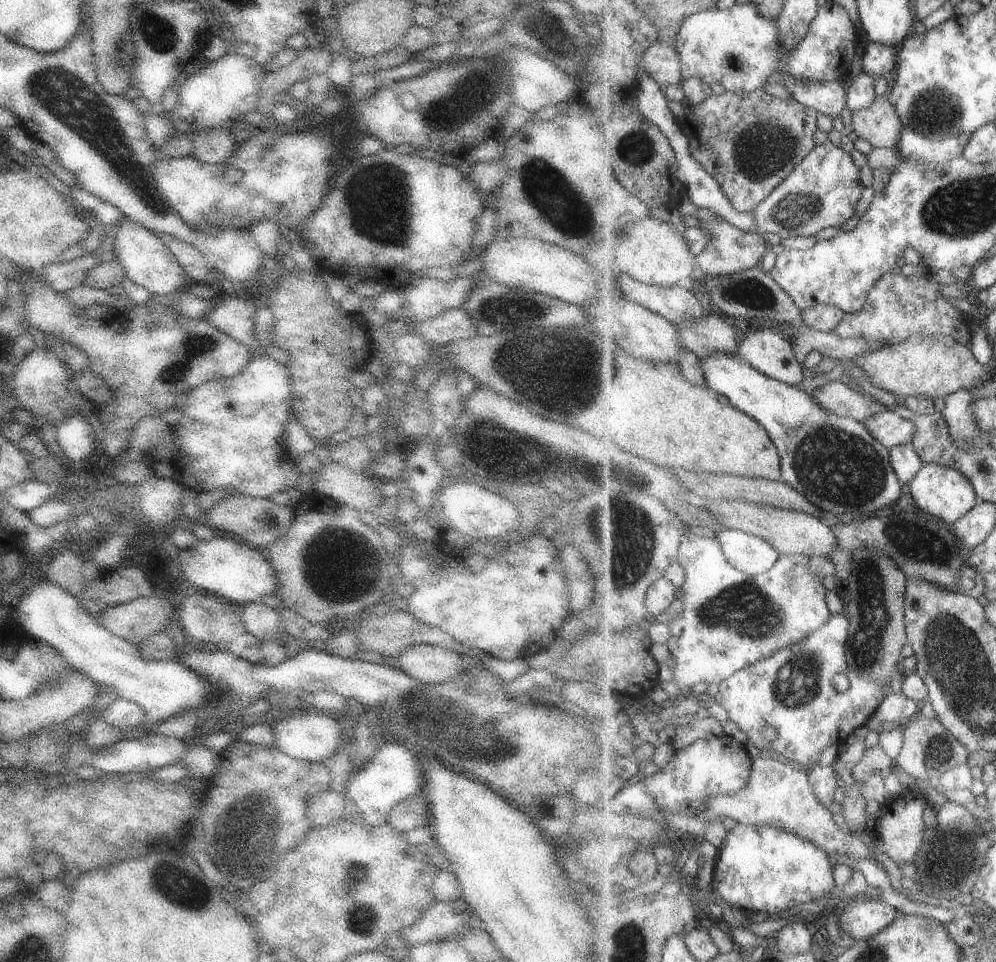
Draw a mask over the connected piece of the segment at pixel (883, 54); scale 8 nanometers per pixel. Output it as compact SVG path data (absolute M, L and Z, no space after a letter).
M869 42L866 50L862 58L864 72L874 76L874 79L888 76L894 68L899 67L900 51L896 47Z

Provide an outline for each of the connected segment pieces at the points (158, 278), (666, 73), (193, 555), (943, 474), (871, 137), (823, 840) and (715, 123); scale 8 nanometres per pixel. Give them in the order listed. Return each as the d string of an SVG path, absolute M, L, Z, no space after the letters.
M127 217L119 222L117 227L115 256L119 264L122 264L122 267L126 270L129 280L148 290L154 297L178 294L186 288L186 280L184 280L186 274L158 235Z
M660 40L648 48L641 66L660 85L679 84L685 78L683 60L676 44L670 45Z
M214 536L210 540L200 541L192 548L180 550L178 554L180 568L198 591L216 594L220 598L243 606L254 601L271 601L278 592L278 578L268 557L246 542L236 542L230 538Z
M925 462L923 470L920 470L920 473L914 478L908 491L908 499L914 500L919 509L952 525L959 522L980 504L979 495L971 479L956 467L942 463Z
M880 97L870 108L853 114L855 133L876 147L898 147L906 130L889 98Z
M759 757L754 762L751 782L743 790L708 796L705 799L706 808L722 818L729 817L737 823L770 823L776 827L783 827L804 839L812 840L820 847L826 847L836 857L850 855L854 858L874 860L874 853L870 850L867 837L856 836L834 822L834 812L814 791L809 769L771 757Z
M726 91L723 94L712 94L699 104L693 104L686 98L682 105L686 116L681 119L681 124L685 134L692 140L693 156L720 182L725 194L740 213L756 211L807 160L817 146L816 132L821 113L795 99L782 100L764 91L750 95Z

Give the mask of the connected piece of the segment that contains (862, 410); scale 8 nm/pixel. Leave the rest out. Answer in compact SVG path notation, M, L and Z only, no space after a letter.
M832 379L822 389L812 392L817 396L817 401L822 407L826 407L833 414L851 417L855 420L866 423L870 418L879 413L890 411L891 408L884 406L882 402L873 399L870 395L865 395L843 384L838 379Z

